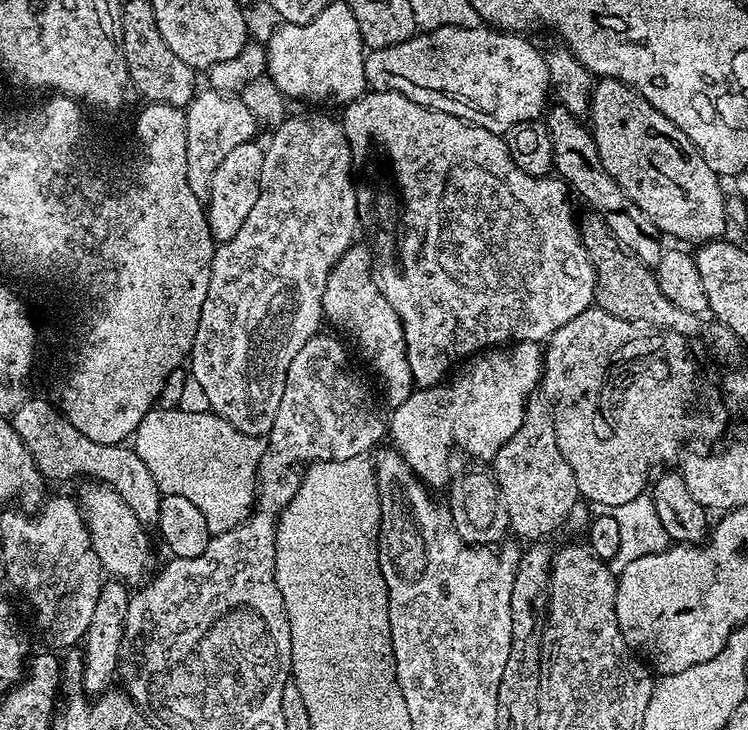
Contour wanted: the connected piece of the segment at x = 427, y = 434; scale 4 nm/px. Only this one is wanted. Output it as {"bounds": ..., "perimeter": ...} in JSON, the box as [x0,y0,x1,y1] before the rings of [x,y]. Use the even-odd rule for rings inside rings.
{"bounds":[390,340,544,486],"perimeter":[[[518,340],[477,355],[468,366],[468,372],[462,373],[453,384],[438,383],[432,388],[417,387],[410,394],[410,398],[406,398],[406,402],[395,405],[390,412],[390,440],[391,436],[393,440],[391,443],[400,457],[429,486],[449,483],[450,472],[444,469],[444,463],[448,460],[448,443],[451,440],[462,451],[477,456],[480,459],[477,461],[488,462],[495,458],[498,450],[502,450],[506,442],[510,442],[510,438],[514,438],[518,426],[522,426],[524,421],[528,402],[541,383],[544,357],[541,345],[537,341]]]}

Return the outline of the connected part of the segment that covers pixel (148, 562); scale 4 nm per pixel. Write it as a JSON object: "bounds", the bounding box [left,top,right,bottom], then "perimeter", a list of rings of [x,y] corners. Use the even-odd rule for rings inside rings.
{"bounds":[78,482,153,586],"perimeter":[[[99,482],[85,483],[85,488],[78,495],[80,511],[88,523],[88,533],[92,545],[109,577],[123,581],[128,586],[140,586],[153,575],[152,540],[148,537],[149,529],[138,522],[138,514],[122,502],[122,498],[113,488]]]}

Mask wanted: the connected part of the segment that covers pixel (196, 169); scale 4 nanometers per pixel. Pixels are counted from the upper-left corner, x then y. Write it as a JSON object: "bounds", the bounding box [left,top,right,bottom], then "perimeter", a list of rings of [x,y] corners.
{"bounds":[184,90,257,201],"perimeter":[[[215,90],[197,91],[196,96],[188,103],[184,113],[186,118],[186,182],[190,182],[190,190],[200,201],[210,198],[210,190],[214,182],[214,170],[218,170],[222,158],[230,154],[237,146],[253,143],[257,139],[256,115],[242,102],[239,96]]]}

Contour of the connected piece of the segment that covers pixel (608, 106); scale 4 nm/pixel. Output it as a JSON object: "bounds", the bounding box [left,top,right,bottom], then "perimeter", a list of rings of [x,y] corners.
{"bounds":[590,79,730,246],"perimeter":[[[597,79],[592,89],[590,131],[606,174],[630,194],[661,234],[673,236],[676,242],[689,240],[693,246],[725,235],[730,219],[721,177],[710,170],[694,142],[666,114],[654,110],[642,94],[621,80]]]}

